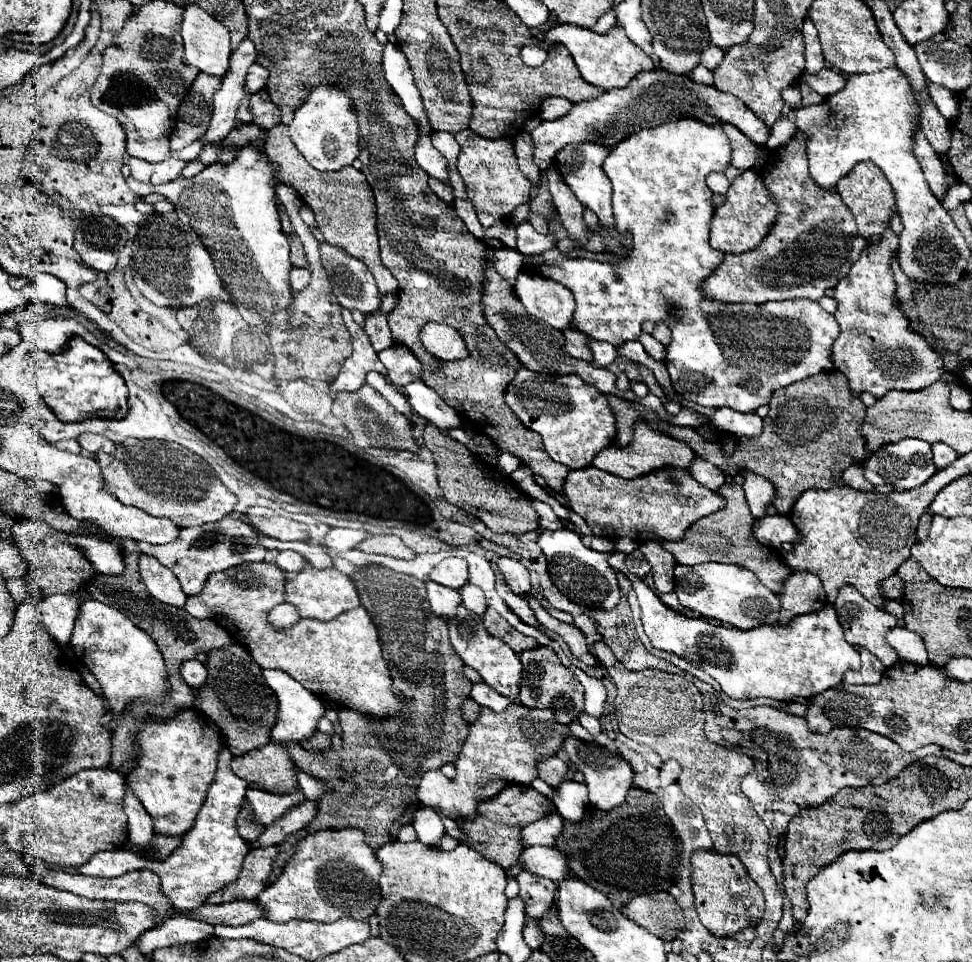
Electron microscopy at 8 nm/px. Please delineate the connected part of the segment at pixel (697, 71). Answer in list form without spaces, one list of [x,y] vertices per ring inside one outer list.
[[[696,65],[694,69],[692,69],[692,75],[690,75],[696,83],[708,83],[708,85],[712,85],[712,71],[708,71],[706,67],[702,67],[702,65]]]

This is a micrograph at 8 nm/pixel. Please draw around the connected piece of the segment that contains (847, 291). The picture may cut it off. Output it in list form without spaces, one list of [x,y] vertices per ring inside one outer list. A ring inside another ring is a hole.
[[[884,229],[880,243],[868,245],[860,259],[850,267],[850,273],[834,287],[838,311],[834,313],[840,325],[840,337],[834,341],[832,359],[836,369],[846,375],[852,397],[870,393],[880,399],[890,389],[916,391],[946,377],[940,355],[908,327],[906,315],[894,303],[894,277],[890,261],[898,249],[898,235]]]

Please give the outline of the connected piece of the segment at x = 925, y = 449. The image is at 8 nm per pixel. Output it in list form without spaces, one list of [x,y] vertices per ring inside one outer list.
[[[922,439],[886,443],[878,451],[872,451],[862,467],[872,469],[896,489],[914,489],[936,473],[932,449]]]

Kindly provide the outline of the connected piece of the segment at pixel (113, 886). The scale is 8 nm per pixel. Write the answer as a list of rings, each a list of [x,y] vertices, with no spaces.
[[[50,869],[46,875],[42,875],[42,881],[46,885],[52,885],[56,889],[64,889],[64,891],[74,891],[76,895],[88,897],[88,899],[106,899],[106,901],[140,901],[146,903],[154,909],[156,919],[164,919],[166,911],[172,909],[172,905],[168,903],[168,899],[160,893],[160,879],[156,879],[156,875],[148,869],[142,871],[130,871],[126,875],[114,877],[114,879],[102,879],[102,877],[84,877],[84,875],[70,875],[62,869]]]

